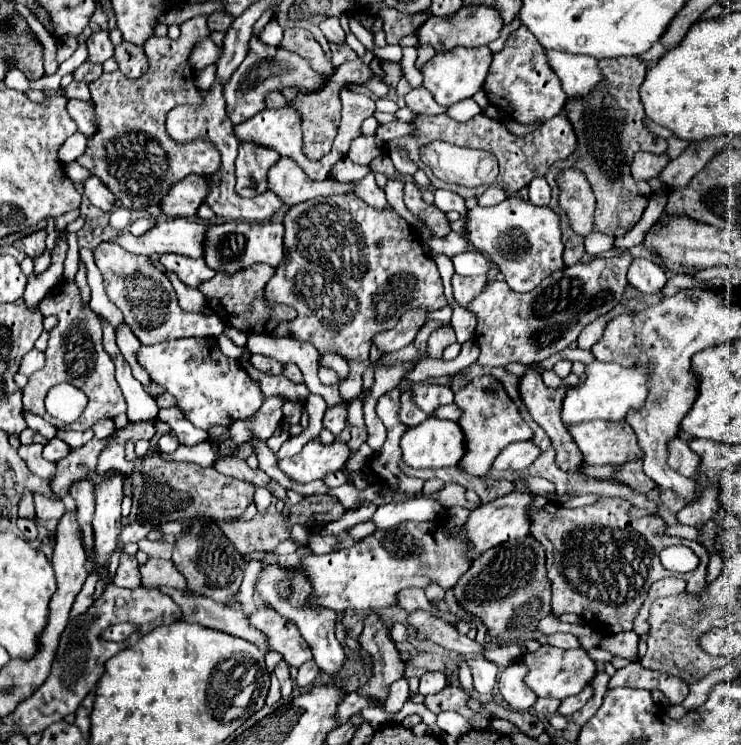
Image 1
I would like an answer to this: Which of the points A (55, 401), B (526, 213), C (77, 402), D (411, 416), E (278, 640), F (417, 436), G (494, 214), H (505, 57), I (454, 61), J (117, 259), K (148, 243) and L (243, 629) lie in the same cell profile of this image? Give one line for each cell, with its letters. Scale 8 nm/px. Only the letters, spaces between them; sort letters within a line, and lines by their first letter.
A C
B G
D
E
F
H
I
J
K
L

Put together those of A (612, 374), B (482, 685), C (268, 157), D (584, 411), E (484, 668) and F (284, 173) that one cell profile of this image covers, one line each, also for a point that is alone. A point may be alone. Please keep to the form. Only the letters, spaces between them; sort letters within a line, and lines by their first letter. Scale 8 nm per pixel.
A D
B E
C
F

